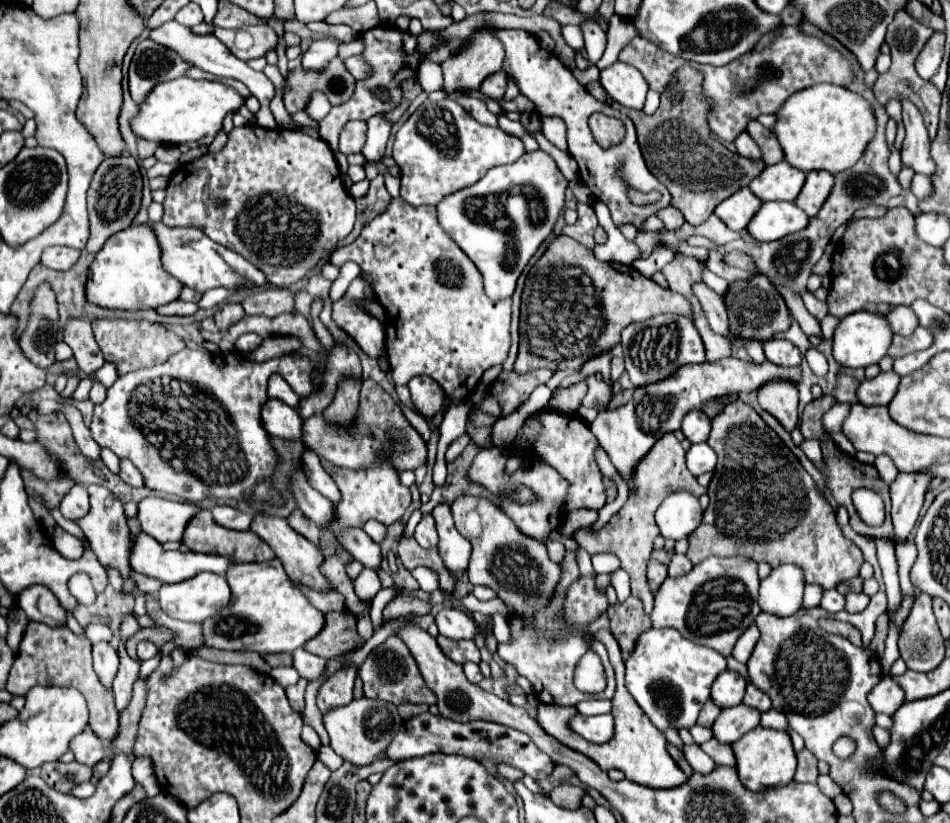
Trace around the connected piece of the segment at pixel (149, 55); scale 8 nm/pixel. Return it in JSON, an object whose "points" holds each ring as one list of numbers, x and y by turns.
{"points":[[152,40,140,42,128,72,128,88,132,100,140,104,146,94,156,86,156,82,180,78,188,68,190,64,186,64,176,52]]}

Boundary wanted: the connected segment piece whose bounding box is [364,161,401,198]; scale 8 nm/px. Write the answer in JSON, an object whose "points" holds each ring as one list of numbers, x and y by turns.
{"points":[[367,161,364,164,364,166,366,166,366,165,371,165,371,166,376,167,378,169,379,173,383,174,384,179,385,179,386,189,388,190,389,194,393,198,397,198,400,196,400,184,401,184,400,177,392,176,389,173,388,168,381,163]]}

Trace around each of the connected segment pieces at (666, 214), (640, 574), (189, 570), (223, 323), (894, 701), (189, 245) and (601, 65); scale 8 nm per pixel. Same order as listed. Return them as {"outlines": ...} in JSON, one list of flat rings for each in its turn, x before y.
{"outlines":[[[668,206,668,208,664,208,664,210,658,210,656,216,664,222,666,230,680,230,682,224,685,223,684,216,680,214,680,210,676,210,676,208,672,208,672,206]],[[664,434,652,450,636,464,634,470,634,496,632,488,628,486,628,500,626,504,610,518,608,524,604,524,600,530,592,528,580,528,572,534,572,540,578,544,578,548,584,548,590,554,596,552,612,552,622,560,622,568,630,574,632,580,632,596,638,596,644,602,646,612,650,612,650,602,652,602,652,592,648,590,648,580,646,580,646,566,648,558,652,552,654,538,658,536,658,526,654,524,654,512,660,506,660,502,676,492,676,490,688,490,690,494,702,496,706,488,702,488,696,478,688,472,686,460,684,460,684,450,680,448,680,442,674,440,674,434]],[[138,534,132,538,132,554,130,554,130,564,136,572,142,572,146,576,158,578,160,582,182,582,192,578,194,574,200,572,214,572,214,574,226,574,226,570,234,564,228,556,220,554,200,554,200,552,180,552,180,550,164,550,160,542,156,542,148,534]],[[226,304,214,314,214,320,216,320,216,326,224,332,232,324,236,324,242,316,244,316,244,308,240,304]],[[884,676,868,694,868,702,876,714,892,716,904,704,904,692,892,682,890,676]],[[156,222,156,224,152,224,152,230,154,230,160,250,162,250,164,270,168,274,172,274,176,280,180,280,184,286,188,286,196,292,206,292,212,288,234,290,236,286,248,286,248,284,256,284,256,286,270,284,264,272,260,272,240,254,210,240,200,228,194,228,194,226,170,228,170,226,164,226,162,222]],[[612,14,612,22,608,22,608,24,610,24,610,28,608,28,608,46,606,46,606,52,604,52,602,60,596,64,598,70,604,70,610,64,614,64,618,60,618,50,636,36,634,24,626,18,622,18,622,16,618,16,618,14]]]}

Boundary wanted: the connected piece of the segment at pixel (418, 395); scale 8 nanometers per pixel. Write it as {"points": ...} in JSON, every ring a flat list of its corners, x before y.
{"points":[[416,376,408,382,408,388,420,414,434,416,440,412,440,406,444,406,444,390,440,390,440,386,428,376]]}

